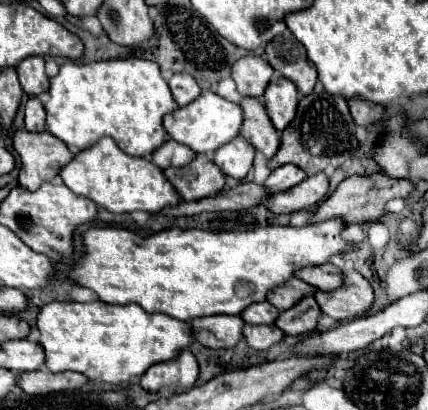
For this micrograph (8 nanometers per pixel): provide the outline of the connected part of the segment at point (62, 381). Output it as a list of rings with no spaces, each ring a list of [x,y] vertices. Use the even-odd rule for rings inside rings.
[[[48,370],[22,372],[16,382],[26,394],[52,394],[62,390],[76,390],[84,386],[84,376],[76,372],[60,372],[52,374]]]

